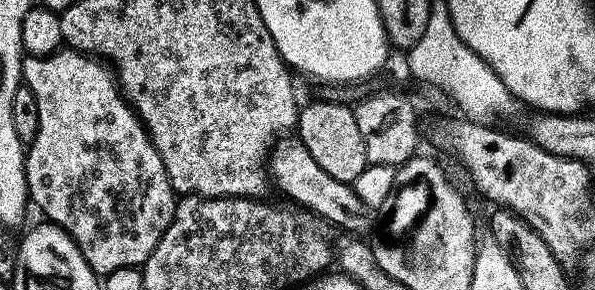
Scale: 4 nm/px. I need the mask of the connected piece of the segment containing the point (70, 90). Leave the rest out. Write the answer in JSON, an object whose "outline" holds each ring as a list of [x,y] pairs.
{"outline":[[[64,56],[37,65],[37,70],[35,67],[31,71],[30,86],[32,82],[32,94],[36,97],[36,127],[26,142],[30,202],[37,206],[40,214],[51,214],[68,225],[76,243],[84,249],[84,255],[96,270],[107,272],[123,266],[139,267],[170,220],[174,187],[162,168],[160,157],[151,149],[145,134],[118,101],[109,83],[104,83],[80,61],[84,60]]]}

